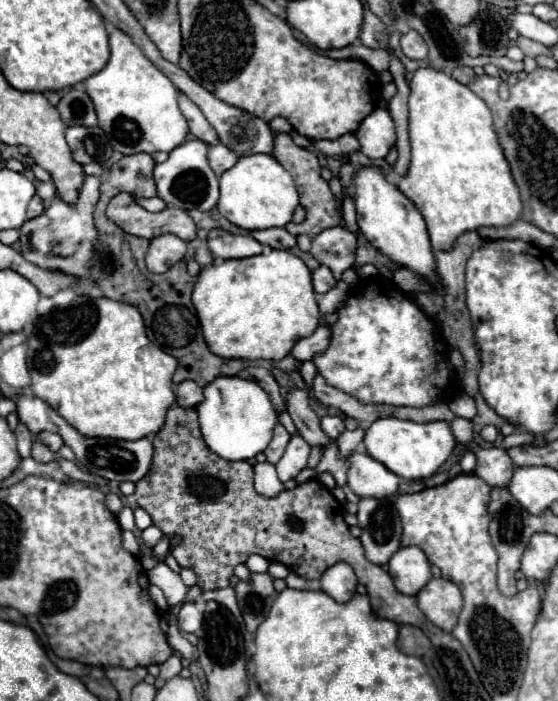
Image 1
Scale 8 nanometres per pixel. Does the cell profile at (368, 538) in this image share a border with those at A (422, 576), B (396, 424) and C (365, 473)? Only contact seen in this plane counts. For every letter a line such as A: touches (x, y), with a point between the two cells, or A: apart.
A: touches (392, 555)
B: touches (412, 480)
C: touches (385, 496)

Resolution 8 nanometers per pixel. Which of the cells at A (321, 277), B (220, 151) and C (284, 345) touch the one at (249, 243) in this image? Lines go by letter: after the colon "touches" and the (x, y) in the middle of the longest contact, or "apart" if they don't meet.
A: apart
B: apart
C: touches (241, 257)

